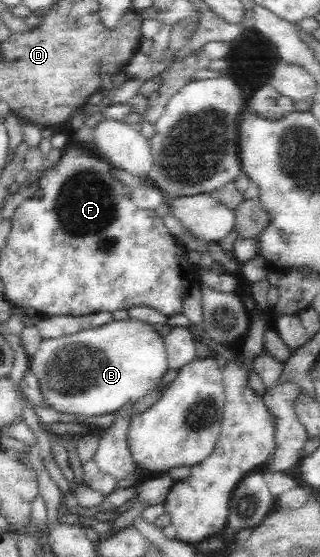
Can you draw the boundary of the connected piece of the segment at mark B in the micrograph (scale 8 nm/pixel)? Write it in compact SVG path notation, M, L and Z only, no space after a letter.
M130 318L118 321L112 319L106 325L84 329L63 337L46 337L36 350L27 356L26 365L36 376L45 406L62 414L80 416L101 416L112 413L118 407L130 403L132 399L142 399L158 385L161 373L168 369L163 333L158 333L150 324Z

